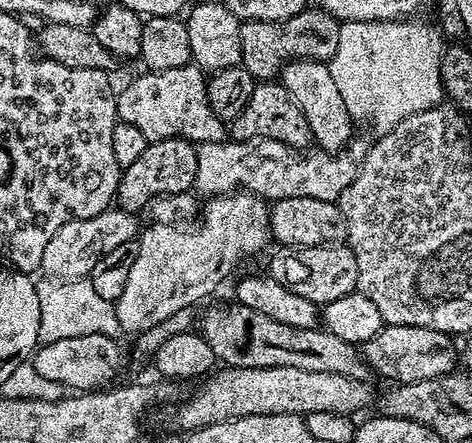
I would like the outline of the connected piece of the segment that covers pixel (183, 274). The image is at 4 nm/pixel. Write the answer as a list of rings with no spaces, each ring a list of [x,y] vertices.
[[[235,192],[224,194],[220,198],[210,198],[207,201],[206,211],[201,211],[200,222],[202,226],[193,228],[182,226],[159,226],[150,224],[141,231],[136,264],[132,264],[132,272],[128,272],[128,284],[124,284],[124,292],[120,292],[118,301],[114,303],[116,316],[127,335],[137,336],[143,330],[160,324],[160,320],[168,320],[172,312],[180,312],[197,307],[201,298],[206,298],[222,282],[222,269],[226,262],[233,258],[246,258],[257,250],[262,250],[266,242],[271,241],[270,236],[270,211],[267,203],[257,194]]]

